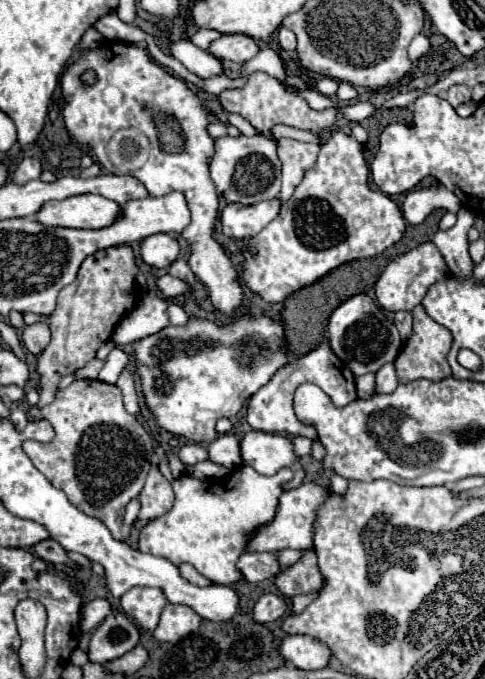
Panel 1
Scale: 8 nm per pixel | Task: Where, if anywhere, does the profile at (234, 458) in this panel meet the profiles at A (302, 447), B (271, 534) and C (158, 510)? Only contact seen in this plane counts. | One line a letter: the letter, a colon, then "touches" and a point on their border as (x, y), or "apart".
A: apart
B: apart
C: apart

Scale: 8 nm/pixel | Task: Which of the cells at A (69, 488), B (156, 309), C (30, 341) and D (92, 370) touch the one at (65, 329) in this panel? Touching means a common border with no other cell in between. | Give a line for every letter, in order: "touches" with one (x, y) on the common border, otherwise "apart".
A: touches (50, 402)
B: touches (126, 313)
C: touches (50, 336)
D: touches (85, 365)

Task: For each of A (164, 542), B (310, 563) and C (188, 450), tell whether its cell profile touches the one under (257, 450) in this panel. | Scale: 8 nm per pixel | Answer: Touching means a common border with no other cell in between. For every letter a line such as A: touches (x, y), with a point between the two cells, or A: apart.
A: touches (263, 473)
B: apart
C: apart

